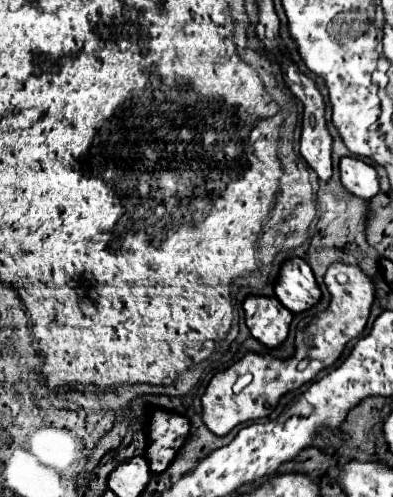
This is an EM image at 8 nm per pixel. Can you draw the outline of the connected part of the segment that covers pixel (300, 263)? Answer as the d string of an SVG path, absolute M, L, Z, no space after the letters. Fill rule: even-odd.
M289 259L281 267L281 275L275 285L275 297L291 313L301 313L319 303L321 289L315 281L311 267L303 259Z

